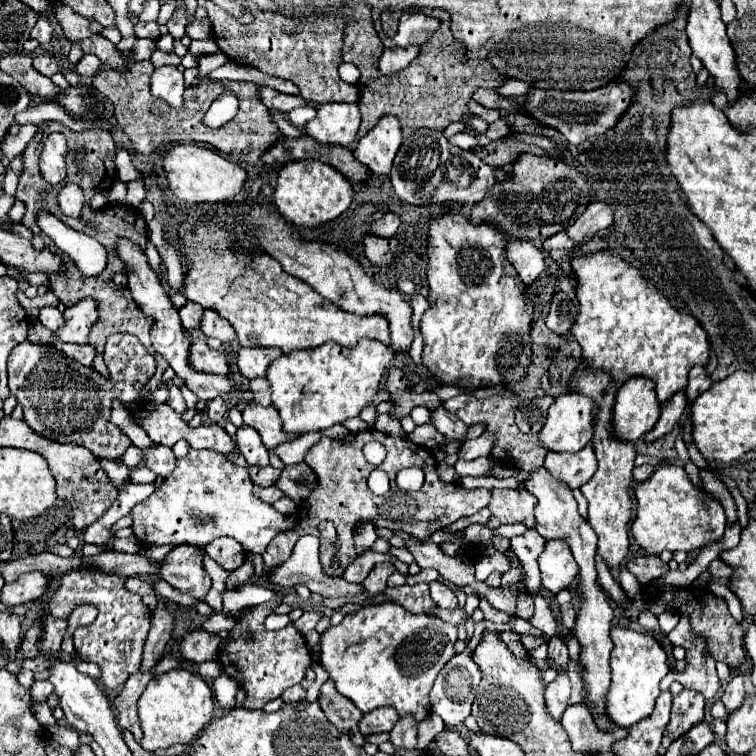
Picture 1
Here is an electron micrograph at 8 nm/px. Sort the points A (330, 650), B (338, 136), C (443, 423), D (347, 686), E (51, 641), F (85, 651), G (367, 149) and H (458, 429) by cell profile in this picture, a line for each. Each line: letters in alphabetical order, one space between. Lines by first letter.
A D
B
C H
E
F
G

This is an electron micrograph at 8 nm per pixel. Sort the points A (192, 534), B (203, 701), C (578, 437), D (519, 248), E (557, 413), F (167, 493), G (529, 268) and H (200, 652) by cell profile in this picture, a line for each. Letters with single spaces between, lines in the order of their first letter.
A F
B
C E
D G
H

